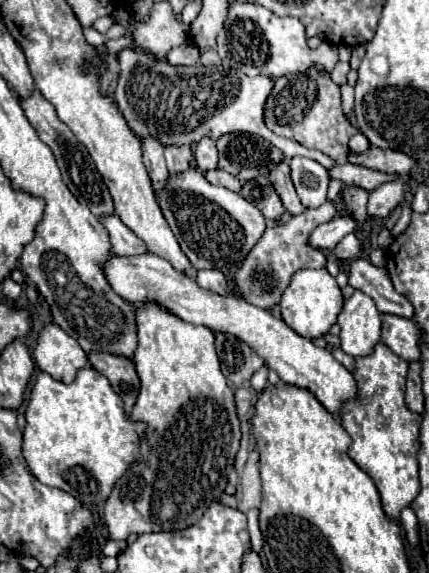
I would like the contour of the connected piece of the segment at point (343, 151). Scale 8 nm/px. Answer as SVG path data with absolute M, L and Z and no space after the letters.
M308 68L302 74L290 74L274 80L274 90L264 108L266 126L278 136L300 142L310 150L320 150L336 164L348 164L348 142L358 128L346 118L340 102L340 88L332 82L328 72Z

